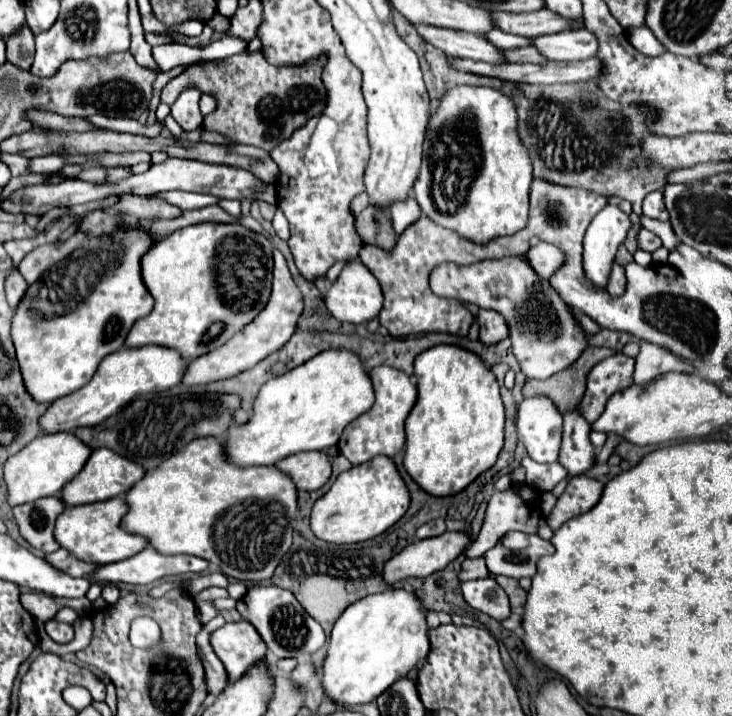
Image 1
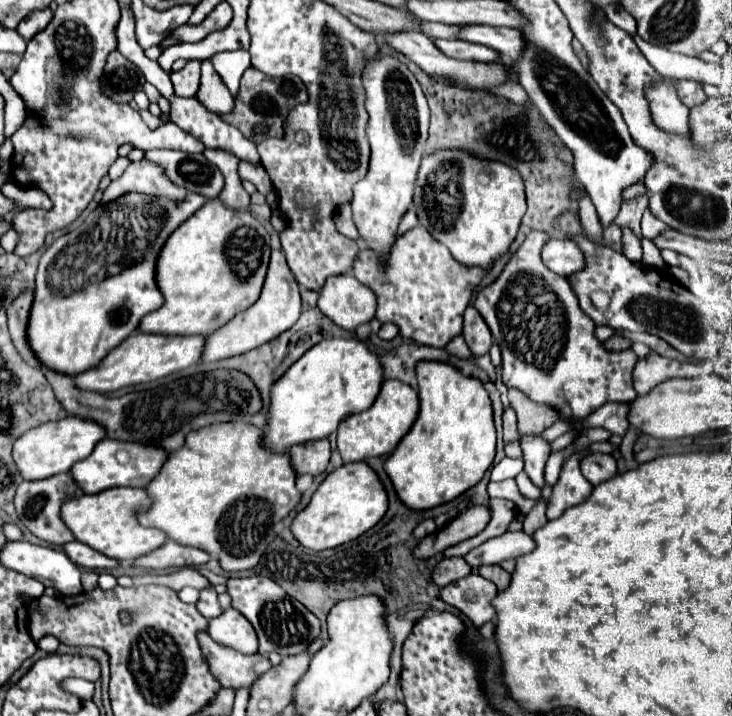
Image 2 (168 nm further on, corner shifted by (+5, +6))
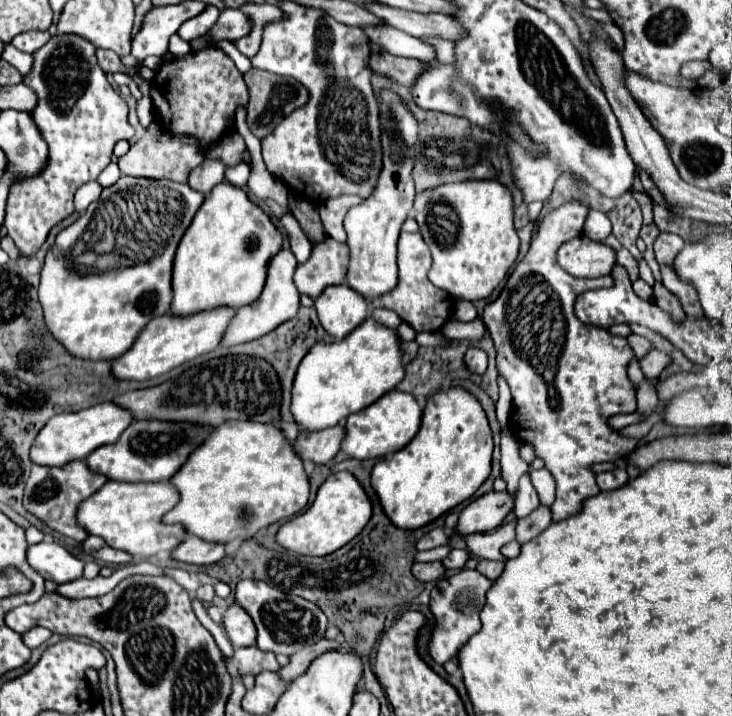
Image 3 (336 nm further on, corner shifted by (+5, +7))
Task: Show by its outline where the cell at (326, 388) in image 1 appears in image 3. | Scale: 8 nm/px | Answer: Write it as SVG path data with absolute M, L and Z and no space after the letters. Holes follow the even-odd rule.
M367 317L343 341L313 345L303 357L293 385L291 411L295 421L311 431L333 427L395 389L405 377L399 341L395 329Z

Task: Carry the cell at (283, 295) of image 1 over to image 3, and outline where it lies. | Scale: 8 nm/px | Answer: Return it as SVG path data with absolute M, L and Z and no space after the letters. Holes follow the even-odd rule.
M281 249L281 251L271 259L267 283L265 283L265 289L263 289L261 297L259 297L257 301L253 301L249 307L237 309L237 315L233 317L231 325L227 327L227 331L225 331L225 335L223 335L223 341L221 341L223 347L241 345L241 343L259 339L259 337L263 337L265 333L269 333L269 331L273 331L275 327L279 327L281 323L285 323L285 321L289 321L291 317L295 317L295 313L297 313L297 309L299 309L299 291L297 291L297 287L295 287L295 283L293 283L295 267L297 267L297 259L295 259L295 255L291 253L291 249Z

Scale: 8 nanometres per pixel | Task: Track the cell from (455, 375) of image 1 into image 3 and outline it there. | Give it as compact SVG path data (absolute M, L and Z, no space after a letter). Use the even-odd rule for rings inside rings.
M451 387L427 399L419 433L407 447L373 467L371 487L387 519L399 529L413 531L467 501L489 477L491 453L493 439L483 407L463 387Z

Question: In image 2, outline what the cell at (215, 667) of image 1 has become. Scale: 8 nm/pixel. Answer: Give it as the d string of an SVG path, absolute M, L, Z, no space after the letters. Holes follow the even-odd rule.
M205 630L197 634L197 640L209 664L211 674L219 680L223 688L233 688L233 690L249 688L259 676L263 676L271 668L271 662L267 656L261 656L261 654L245 656L231 648L219 646L207 636Z

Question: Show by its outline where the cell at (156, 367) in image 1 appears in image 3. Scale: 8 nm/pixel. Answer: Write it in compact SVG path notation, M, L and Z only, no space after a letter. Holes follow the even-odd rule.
M219 307L213 311L201 311L197 315L181 317L181 315L165 313L157 319L151 319L151 323L139 333L133 347L121 357L113 359L115 377L135 379L135 381L155 379L199 355L209 353L211 349L221 345L223 331L229 327L233 315L235 315L235 307Z

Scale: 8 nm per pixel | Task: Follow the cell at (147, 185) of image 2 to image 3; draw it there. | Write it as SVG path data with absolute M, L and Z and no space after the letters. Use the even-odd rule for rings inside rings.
M209 45L191 51L187 57L163 61L151 81L151 101L161 125L161 135L145 133L131 143L131 149L119 159L119 169L123 175L187 183L189 171L199 167L209 147L221 141L229 131L229 119L235 115L237 107L247 107L249 89L235 63L219 47ZM181 135L195 137L197 145L183 143Z

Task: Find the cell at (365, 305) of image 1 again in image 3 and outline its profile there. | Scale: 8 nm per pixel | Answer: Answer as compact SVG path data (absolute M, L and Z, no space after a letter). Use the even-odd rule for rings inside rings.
M345 285L327 287L317 299L315 309L321 327L335 339L341 341L367 317L367 305L361 295Z

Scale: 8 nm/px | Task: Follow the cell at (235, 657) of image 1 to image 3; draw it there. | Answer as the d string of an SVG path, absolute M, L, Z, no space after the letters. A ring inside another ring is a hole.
M233 603L223 615L223 627L235 647L255 645L255 625L239 603Z

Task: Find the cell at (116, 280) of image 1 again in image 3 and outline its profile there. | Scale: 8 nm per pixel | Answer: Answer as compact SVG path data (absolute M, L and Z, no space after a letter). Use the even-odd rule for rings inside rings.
M121 177L115 185L103 189L101 197L93 201L73 225L69 225L57 235L55 245L47 253L41 271L39 301L43 305L45 323L49 331L65 345L71 355L81 359L121 357L153 317L165 315L169 311L173 299L173 257L183 233L191 225L203 199L205 195L193 191L189 185L173 183L169 179L157 181L141 177ZM75 259L97 259L99 263L89 267L77 263Z

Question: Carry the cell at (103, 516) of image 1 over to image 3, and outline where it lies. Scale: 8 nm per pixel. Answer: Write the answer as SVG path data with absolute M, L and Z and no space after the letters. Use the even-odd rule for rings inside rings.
M107 481L97 493L85 499L79 507L79 525L89 535L99 535L109 547L127 551L131 555L151 557L157 553L171 553L187 535L183 525L165 525L163 515L179 503L179 493L173 483L127 483Z

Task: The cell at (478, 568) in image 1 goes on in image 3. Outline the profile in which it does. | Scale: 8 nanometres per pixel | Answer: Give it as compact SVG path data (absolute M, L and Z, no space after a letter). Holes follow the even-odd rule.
M433 561L433 563L413 563L411 573L421 583L429 583L429 581L439 581L445 575L445 567L439 561Z

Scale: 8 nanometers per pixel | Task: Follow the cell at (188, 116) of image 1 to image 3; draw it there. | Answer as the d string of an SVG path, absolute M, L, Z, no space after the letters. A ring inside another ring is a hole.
M171 35L169 41L169 53L175 57L185 57L191 53L191 45L187 41L183 41L179 35Z

